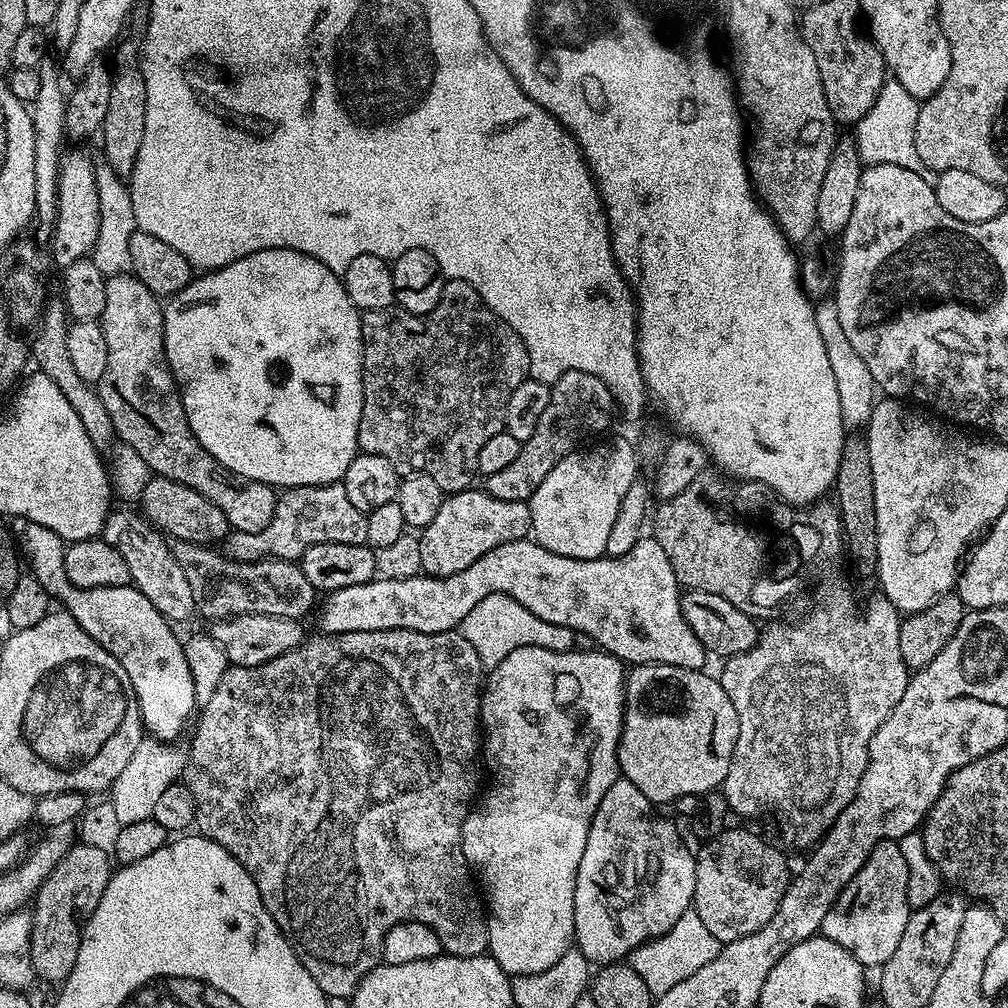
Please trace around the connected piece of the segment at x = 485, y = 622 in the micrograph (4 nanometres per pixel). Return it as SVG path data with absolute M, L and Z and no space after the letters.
M490 594L466 614L462 631L466 642L478 650L478 658L486 670L496 668L503 662L513 650L522 646L538 646L542 650L554 650L555 652L573 651L574 633L566 626L554 626L554 622L542 622L542 618L530 614L526 606L514 602L506 594Z

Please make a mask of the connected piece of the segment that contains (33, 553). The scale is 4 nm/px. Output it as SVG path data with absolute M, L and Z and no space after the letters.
M18 517L11 521L10 532L23 559L28 559L32 567L29 568L31 575L42 582L49 597L56 599L57 596L64 603L61 604L63 611L70 613L94 642L118 658L136 695L145 729L161 742L179 741L188 719L190 724L197 715L198 701L194 694L194 678L190 678L190 666L186 666L184 645L181 637L172 633L170 621L134 586L76 588L72 585L64 569L65 541L46 526Z

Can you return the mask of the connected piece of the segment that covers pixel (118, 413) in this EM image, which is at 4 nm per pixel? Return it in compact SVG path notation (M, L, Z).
M134 275L109 276L106 310L102 310L98 323L106 334L106 370L95 390L106 406L119 443L135 450L153 474L190 486L214 502L226 514L229 529L246 534L266 530L276 516L277 489L257 480L243 480L226 470L190 430L184 398L164 353L164 309L158 297Z

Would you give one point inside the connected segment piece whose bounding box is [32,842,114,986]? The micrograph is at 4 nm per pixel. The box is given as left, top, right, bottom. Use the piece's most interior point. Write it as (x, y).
(76, 885)

